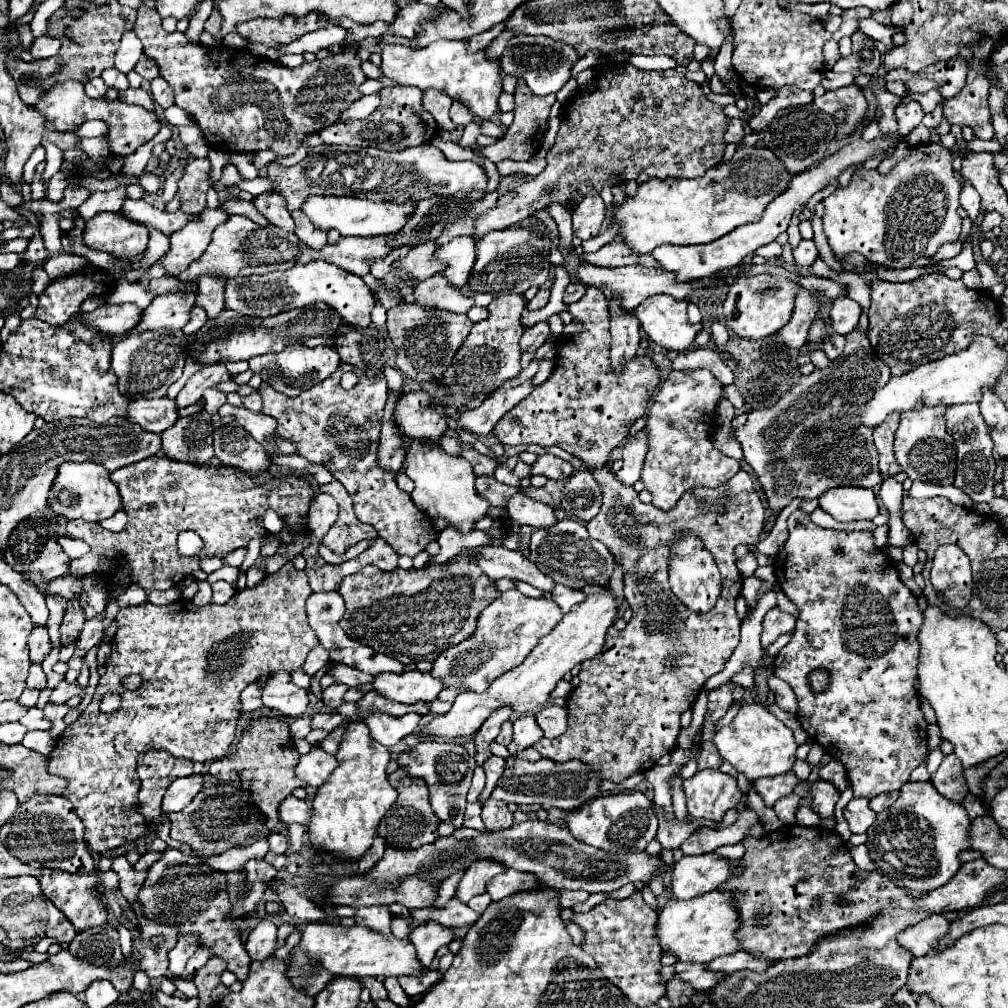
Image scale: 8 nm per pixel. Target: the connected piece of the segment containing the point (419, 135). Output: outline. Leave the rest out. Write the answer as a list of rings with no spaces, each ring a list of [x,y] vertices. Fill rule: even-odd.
[[[393,86],[381,90],[379,108],[363,120],[345,120],[327,126],[319,132],[323,144],[347,144],[359,148],[379,148],[379,150],[399,150],[407,146],[419,146],[437,132],[433,116],[421,104],[421,90],[413,86]]]

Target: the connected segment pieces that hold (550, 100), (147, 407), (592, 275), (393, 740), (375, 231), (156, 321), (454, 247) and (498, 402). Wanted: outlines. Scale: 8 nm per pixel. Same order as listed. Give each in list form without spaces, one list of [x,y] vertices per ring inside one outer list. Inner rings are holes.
[[[519,82],[517,84],[517,90],[515,90],[515,120],[513,124],[509,126],[507,134],[503,140],[497,140],[495,144],[489,144],[489,146],[477,146],[477,144],[471,144],[471,148],[479,150],[487,160],[491,162],[501,162],[505,158],[511,158],[511,160],[529,160],[537,150],[539,150],[539,142],[541,142],[541,136],[547,132],[547,120],[549,120],[549,110],[551,106],[555,104],[555,94],[551,96],[537,96],[533,94],[525,82]]]
[[[157,398],[157,400],[133,400],[129,404],[129,418],[137,422],[147,432],[161,434],[163,430],[171,428],[179,418],[177,402],[171,398]]]
[[[581,264],[577,268],[575,276],[587,286],[597,286],[597,288],[607,286],[607,288],[611,288],[613,294],[619,294],[619,302],[627,310],[635,310],[645,298],[651,298],[651,296],[657,296],[657,294],[669,294],[669,296],[673,296],[677,300],[689,300],[691,292],[701,288],[699,282],[677,282],[675,274],[669,274],[667,270],[661,270],[661,268],[645,268],[645,266],[623,266],[623,268],[605,270],[605,268]]]
[[[355,702],[343,704],[337,708],[339,714],[347,716],[347,722],[367,722],[369,734],[373,740],[383,744],[385,748],[397,744],[401,738],[413,734],[419,726],[419,714],[405,714],[401,718],[389,714],[357,714]]]
[[[309,196],[301,210],[323,232],[335,228],[343,236],[379,236],[379,234],[399,232],[405,226],[407,218],[415,212],[415,202],[407,200],[405,204],[397,204],[389,200],[373,202],[365,198],[355,198],[355,196]]]
[[[197,290],[167,292],[157,296],[143,312],[141,324],[129,334],[141,334],[145,330],[181,330],[189,318],[197,300]]]
[[[457,236],[445,246],[437,248],[435,256],[447,264],[445,276],[447,280],[457,288],[463,288],[469,280],[473,258],[475,258],[475,244],[477,240],[473,236]]]
[[[511,378],[509,382],[505,382],[505,386],[501,386],[501,390],[493,390],[493,394],[485,398],[485,402],[479,408],[463,412],[459,426],[469,428],[469,432],[477,436],[491,434],[493,426],[523,398],[527,398],[533,392],[533,388],[533,378],[523,382],[519,382],[519,378]]]

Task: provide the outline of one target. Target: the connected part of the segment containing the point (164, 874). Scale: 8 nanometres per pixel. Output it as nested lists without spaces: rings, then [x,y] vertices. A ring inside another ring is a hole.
[[[167,848],[161,860],[149,868],[149,878],[145,880],[139,892],[139,902],[143,904],[143,910],[149,918],[169,918],[171,924],[175,924],[175,928],[179,930],[179,936],[187,932],[197,932],[201,936],[201,944],[209,946],[213,956],[229,958],[227,970],[231,970],[239,982],[245,982],[251,960],[247,956],[245,946],[241,944],[237,926],[229,922],[231,902],[225,892],[227,890],[225,886],[227,882],[223,872],[211,870],[195,856],[187,856],[179,850]],[[169,864],[179,864],[179,866],[169,866]]]

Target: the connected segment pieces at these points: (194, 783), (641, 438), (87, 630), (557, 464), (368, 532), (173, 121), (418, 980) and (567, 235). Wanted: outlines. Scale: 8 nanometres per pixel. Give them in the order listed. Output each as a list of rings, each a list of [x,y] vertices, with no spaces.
[[[193,774],[189,778],[179,778],[177,782],[173,782],[163,798],[163,814],[171,814],[171,812],[181,812],[203,788],[203,775]]]
[[[645,430],[635,432],[633,436],[627,438],[625,446],[623,446],[623,468],[617,472],[619,480],[627,486],[633,486],[639,476],[641,476],[641,468],[643,468],[643,460],[647,454],[647,434]]]
[[[105,612],[95,616],[95,618],[89,618],[81,630],[81,636],[79,636],[79,642],[77,642],[77,648],[81,650],[89,650],[93,648],[95,644],[99,644],[103,640],[103,618],[105,618]]]
[[[553,454],[539,456],[539,460],[533,464],[533,474],[545,474],[548,479],[552,480],[562,480],[571,476],[573,472],[575,472],[575,468],[569,462],[557,458]]]
[[[333,480],[329,484],[323,484],[319,488],[319,492],[325,492],[329,496],[335,498],[335,502],[339,504],[339,518],[335,520],[335,524],[329,528],[329,532],[323,536],[323,544],[343,556],[345,550],[361,540],[373,540],[377,538],[377,530],[373,530],[373,526],[369,524],[361,524],[353,512],[353,500],[349,496],[349,492],[343,488],[341,482]]]
[[[179,106],[167,108],[167,110],[163,112],[163,118],[165,118],[165,122],[169,122],[171,126],[185,126],[185,124],[191,124],[191,122],[193,122],[193,118],[189,118],[187,112],[181,110]]]
[[[429,970],[429,972],[425,972],[423,976],[401,976],[401,978],[397,978],[397,980],[399,980],[399,984],[401,984],[401,988],[405,990],[407,996],[421,996],[421,994],[425,994],[433,984],[437,984],[439,978],[441,978],[441,976],[439,976],[437,970]]]
[[[559,203],[551,204],[547,210],[557,224],[560,241],[563,245],[567,246],[571,254],[575,255],[576,253],[574,247],[572,246],[574,232],[572,228],[571,211],[567,210]]]

